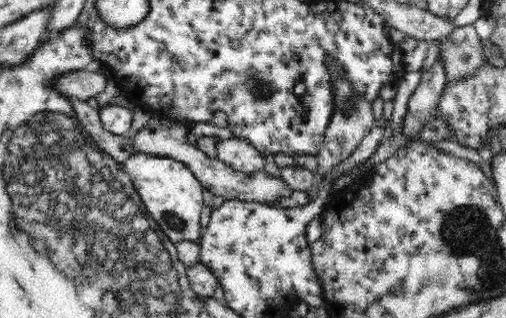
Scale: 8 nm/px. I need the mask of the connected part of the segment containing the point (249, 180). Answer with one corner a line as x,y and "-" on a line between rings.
154,114
141,130
137,131
135,137
131,140
136,152
147,154
158,154
161,157
172,158
188,166
194,175
199,179
203,188
212,192
214,196
223,196
225,200
233,199
242,201
253,201
258,203
275,202
283,197
288,197
292,189
280,177
268,175
264,170
259,172
245,174
233,170
231,166
221,162
218,158
211,159
196,145
190,144
187,139
187,129
179,125
175,120

